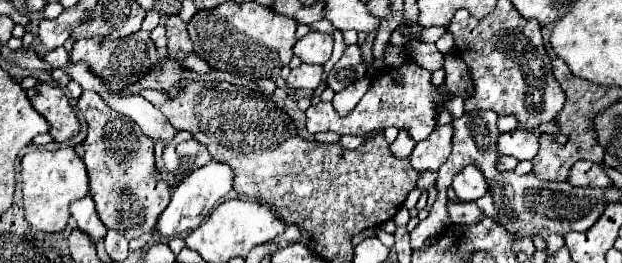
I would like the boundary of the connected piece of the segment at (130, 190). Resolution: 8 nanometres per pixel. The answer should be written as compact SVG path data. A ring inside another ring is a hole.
M84 90L78 98L78 110L88 124L84 164L88 168L90 194L96 202L100 220L106 228L118 230L126 240L152 232L172 194L168 186L164 186L164 182L152 174L156 166L152 138L140 132L140 126L132 124L130 118L124 118L124 114L116 114L116 110L104 106L96 92ZM122 216L126 216L126 220L122 220Z

